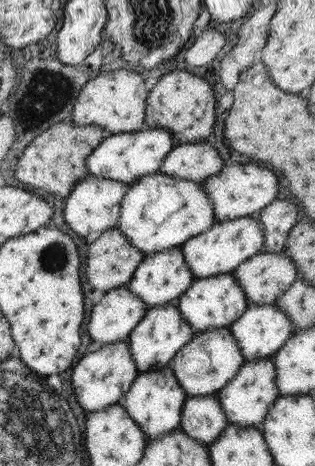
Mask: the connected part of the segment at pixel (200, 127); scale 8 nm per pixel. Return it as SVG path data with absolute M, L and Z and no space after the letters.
M174 69L162 75L147 92L144 127L166 128L175 144L209 142L213 134L210 130L214 126L214 120L214 91L202 76L199 77L193 72Z

